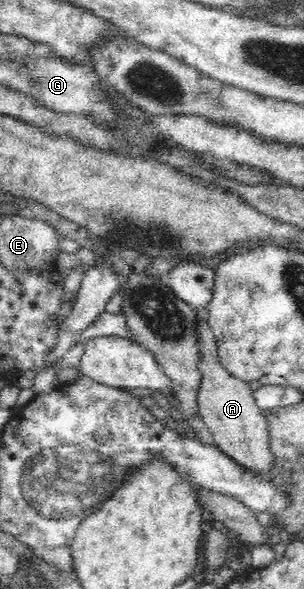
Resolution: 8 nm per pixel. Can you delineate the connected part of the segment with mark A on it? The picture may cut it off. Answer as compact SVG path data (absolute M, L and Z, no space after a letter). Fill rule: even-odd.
M202 312L198 313L193 333L196 336L200 363L197 370L201 373L200 385L197 391L197 413L208 426L217 445L224 453L232 456L242 466L254 470L260 475L269 475L273 466L274 456L268 446L268 426L266 419L260 414L249 382L244 381L224 368L219 361L216 338Z

